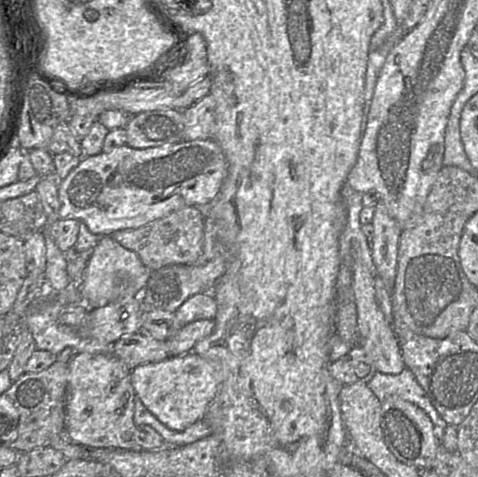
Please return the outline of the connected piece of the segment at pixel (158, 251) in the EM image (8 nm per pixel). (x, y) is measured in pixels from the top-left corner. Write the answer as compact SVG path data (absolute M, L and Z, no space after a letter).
M183 207L138 229L113 232L110 237L134 251L150 272L174 264L194 264L202 255L204 215L200 207Z

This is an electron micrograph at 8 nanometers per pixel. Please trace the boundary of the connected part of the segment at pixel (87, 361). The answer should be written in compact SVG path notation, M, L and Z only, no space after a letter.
M79 353L68 363L65 431L84 448L121 448L140 451L134 423L135 390L131 370L113 353Z

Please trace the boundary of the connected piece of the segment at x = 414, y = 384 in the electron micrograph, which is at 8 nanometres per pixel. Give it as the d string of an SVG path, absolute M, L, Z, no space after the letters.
M404 368L401 373L396 375L376 371L367 383L367 387L372 390L380 402L390 396L397 396L422 409L430 418L434 433L441 444L444 430L448 424L436 411L411 370Z

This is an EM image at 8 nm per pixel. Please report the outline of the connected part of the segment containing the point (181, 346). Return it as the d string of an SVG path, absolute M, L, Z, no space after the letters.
M214 319L196 320L182 326L174 336L166 340L169 355L179 356L193 352L195 344L210 335L214 326Z

